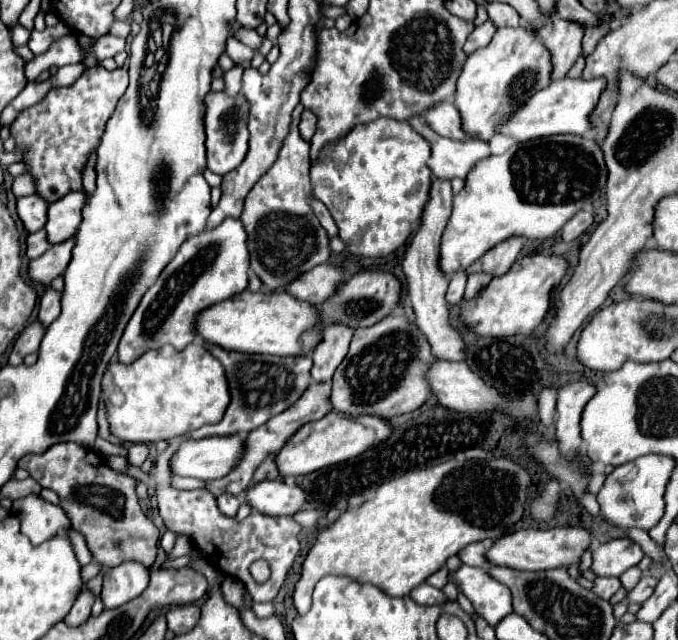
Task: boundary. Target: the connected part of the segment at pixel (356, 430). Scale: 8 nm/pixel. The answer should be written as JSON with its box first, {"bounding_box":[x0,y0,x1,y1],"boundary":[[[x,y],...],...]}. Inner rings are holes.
{"bounding_box":[277,412,393,478],"boundary":[[[329,412],[325,418],[305,424],[285,444],[285,448],[281,448],[281,452],[277,456],[277,466],[283,474],[283,478],[299,476],[299,474],[311,474],[311,472],[321,470],[325,466],[347,462],[347,460],[375,448],[377,444],[387,440],[391,434],[393,434],[393,426],[385,418],[369,416],[369,414],[349,416],[349,414],[341,414],[341,412]]]}

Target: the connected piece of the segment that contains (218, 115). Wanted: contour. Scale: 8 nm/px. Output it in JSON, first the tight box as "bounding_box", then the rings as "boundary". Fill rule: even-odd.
{"bounding_box":[205,92,249,174],"boundary":[[[211,92],[205,98],[205,128],[207,128],[207,168],[215,174],[227,174],[235,170],[247,154],[247,120],[249,120],[249,102],[243,94],[229,96],[227,92]]]}

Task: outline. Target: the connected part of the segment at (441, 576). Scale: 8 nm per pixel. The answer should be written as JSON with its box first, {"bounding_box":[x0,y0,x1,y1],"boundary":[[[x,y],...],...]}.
{"bounding_box":[427,566,449,588],"boundary":[[[443,566],[441,570],[437,570],[435,574],[431,574],[431,576],[427,578],[427,584],[435,586],[435,588],[443,588],[443,586],[447,584],[447,576],[449,576],[449,570]]]}

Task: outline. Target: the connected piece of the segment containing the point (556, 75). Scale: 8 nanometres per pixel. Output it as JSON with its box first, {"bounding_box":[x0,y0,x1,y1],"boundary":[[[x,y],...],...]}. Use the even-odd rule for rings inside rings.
{"bounding_box":[543,18,581,80],"boundary":[[[559,18],[553,20],[553,28],[549,36],[543,38],[545,48],[551,52],[551,80],[561,80],[567,76],[569,68],[581,56],[581,26],[575,22],[561,22]]]}

